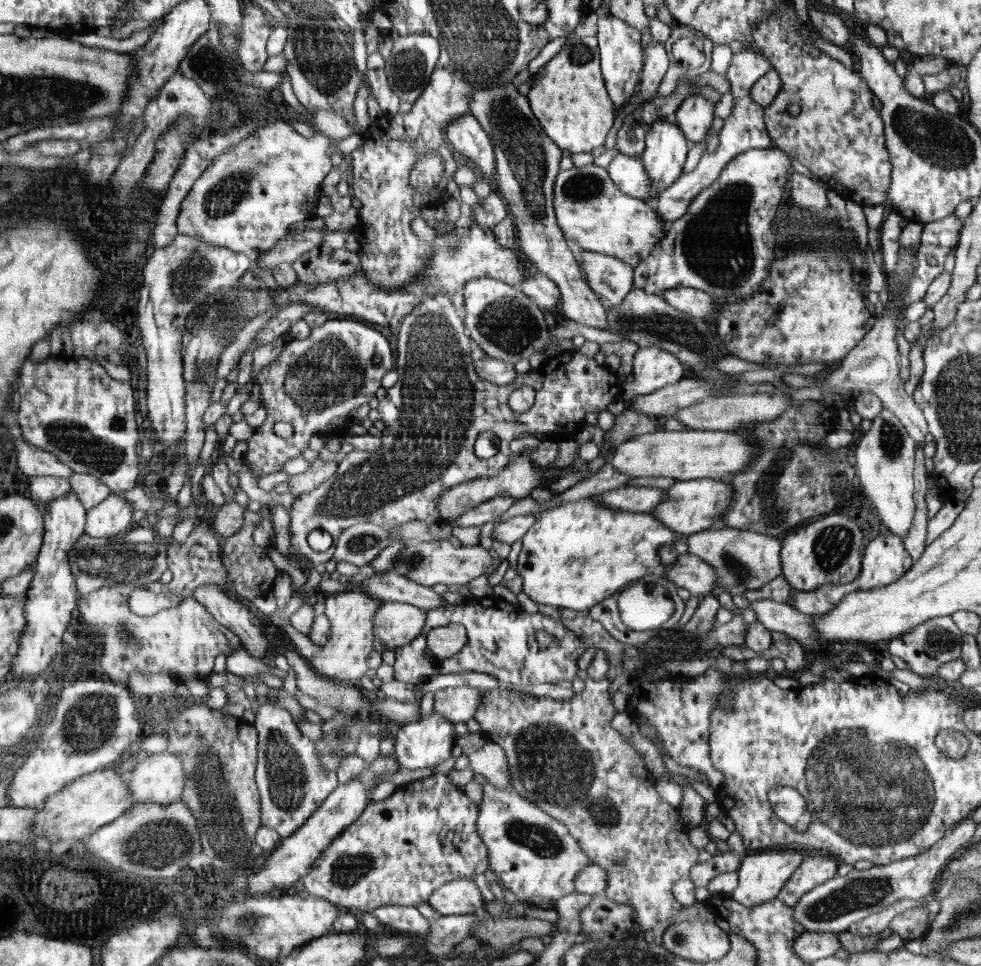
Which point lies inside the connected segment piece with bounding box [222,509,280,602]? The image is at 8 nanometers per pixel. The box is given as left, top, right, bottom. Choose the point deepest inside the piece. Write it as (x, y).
(251, 573)

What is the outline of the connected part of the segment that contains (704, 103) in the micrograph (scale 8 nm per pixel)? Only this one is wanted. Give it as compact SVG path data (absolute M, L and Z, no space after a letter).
M690 94L676 111L675 124L680 126L684 139L690 146L700 143L709 134L714 120L715 106L704 96Z

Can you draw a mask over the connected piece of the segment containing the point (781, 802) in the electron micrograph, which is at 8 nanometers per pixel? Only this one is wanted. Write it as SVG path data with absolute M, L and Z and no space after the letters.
M774 785L769 795L772 810L795 831L804 832L812 822L806 799L792 787Z

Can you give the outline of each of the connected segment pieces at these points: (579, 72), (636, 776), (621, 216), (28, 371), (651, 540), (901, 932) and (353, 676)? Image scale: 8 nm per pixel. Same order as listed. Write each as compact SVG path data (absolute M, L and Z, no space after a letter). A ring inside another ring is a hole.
M570 36L558 42L551 51L552 59L540 68L534 75L534 85L528 92L532 112L543 125L548 138L562 150L569 150L571 154L591 152L594 148L604 144L606 134L614 124L614 106L608 98L608 90L600 67L599 42L592 36L581 38Z
M589 677L585 681L585 684L586 686L582 692L575 693L572 698L567 700L536 697L531 694L516 692L509 688L508 685L501 685L498 688L494 688L493 692L486 693L482 704L476 709L475 720L479 722L481 731L505 750L508 766L510 766L511 788L520 794L520 796L524 796L526 800L530 800L532 804L547 812L552 818L558 819L568 827L570 834L578 841L580 848L588 853L591 864L600 865L600 868L606 869L606 873L608 873L608 886L606 886L605 895L618 903L632 905L636 909L636 920L640 928L640 934L637 936L642 938L642 940L646 940L646 942L650 942L650 944L663 944L664 932L670 927L672 916L677 916L682 910L682 904L680 904L672 892L675 883L680 881L680 878L687 876L692 867L706 862L713 855L705 849L699 849L692 845L690 842L690 830L692 828L680 817L679 808L671 806L667 801L662 799L656 791L657 779L646 768L644 757L630 746L630 742L626 742L626 738L622 738L622 734L618 730L614 730L613 720L616 714L619 713L610 700L608 693L610 682L608 681L608 677L597 680Z
M594 163L561 170L555 180L554 196L556 220L577 256L588 250L635 266L641 256L650 256L668 232L654 204L624 194L612 182L608 170Z
M52 356L48 357L48 360L44 359L44 362L38 362L38 364L32 364L32 362L26 362L20 370L20 402L19 402L19 422L20 429L22 429L22 435L28 443L44 449L44 451L52 451L58 458L70 466L74 473L90 474L95 478L98 478L111 493L123 494L126 490L136 486L136 480L138 480L138 474L140 474L140 456L138 456L138 424L136 424L136 402L134 402L134 408L132 408L132 386L126 384L122 380L114 380L106 372L105 368L100 368L100 364L94 362L86 357L82 357L78 362L64 362L64 360L52 360ZM114 420L118 420L120 424L119 429L114 429Z
M530 496L520 499L503 514L503 518L537 514L539 520L528 529L514 553L514 567L523 580L523 591L530 600L543 610L557 608L577 610L580 614L588 611L598 602L606 600L622 586L639 583L642 578L659 571L662 566L659 550L665 544L674 546L676 532L660 523L648 513L612 511L597 502L597 496L567 502L551 510L544 509Z
M914 907L900 913L890 921L892 933L898 934L906 942L923 937L929 930L929 910L922 907Z
M356 589L325 595L324 603L331 636L316 657L308 660L308 665L319 676L330 678L338 684L359 686L362 676L368 670L368 654L372 652L374 643L373 619L380 603L376 598Z

